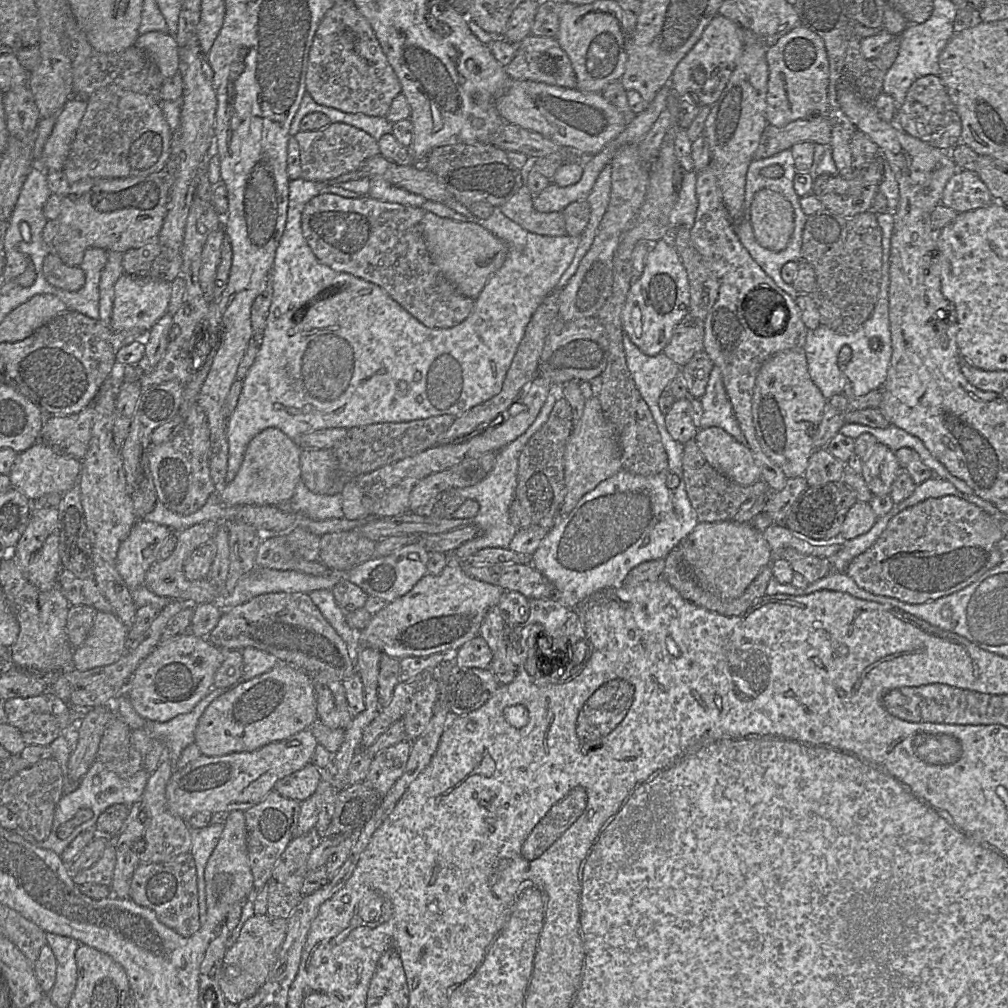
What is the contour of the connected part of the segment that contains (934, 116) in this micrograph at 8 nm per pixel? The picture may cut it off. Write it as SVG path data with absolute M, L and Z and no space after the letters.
M926 75L913 82L892 122L909 135L946 151L961 142L960 115L940 77L936 75Z

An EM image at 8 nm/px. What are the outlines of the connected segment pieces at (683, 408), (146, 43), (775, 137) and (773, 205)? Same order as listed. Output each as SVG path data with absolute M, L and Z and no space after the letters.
M683 398L673 404L665 415L665 425L673 440L683 445L695 440L699 428L692 421L691 398Z
M157 31L146 32L137 37L134 46L148 53L163 79L179 71L179 47L175 36Z
M828 116L795 120L783 127L767 125L753 159L772 157L784 150L791 150L793 145L804 141L821 145L830 144L831 125Z
M761 189L750 207L750 223L757 242L774 252L786 248L794 231L794 209L780 193Z

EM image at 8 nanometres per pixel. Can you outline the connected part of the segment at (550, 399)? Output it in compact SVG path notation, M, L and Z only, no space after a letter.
M548 394L542 408L540 409L539 414L537 415L536 419L534 422L528 427L528 429L520 435L517 439L514 441L510 442L503 448L499 449L496 451L497 457L496 457L496 462L491 470L491 472L479 483L465 487L465 488L459 488L457 489L457 495L460 497L467 497L468 499L473 499L476 500L479 503L479 511L478 513L473 517L473 518L464 518L464 519L469 519L469 525L475 525L481 530L481 534L477 536L476 538L462 544L460 547L458 547L453 553L451 553L451 558L460 560L462 558L465 558L471 554L474 554L475 552L484 549L484 548L509 548L509 545L511 541L513 540L514 536L517 533L517 528L511 523L510 521L510 516L509 516L509 508L514 500L515 497L515 491L517 487L517 475L518 475L518 465L519 465L519 457L520 454L529 441L529 439L544 425L544 423L548 420L548 417L555 405L555 403L559 399L554 396L554 394Z

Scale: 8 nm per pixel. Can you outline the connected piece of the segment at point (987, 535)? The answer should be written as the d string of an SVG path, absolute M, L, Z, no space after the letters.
M957 496L929 498L893 517L877 541L854 558L845 574L863 590L895 598L909 604L922 604L957 592L1002 562L997 543L1003 533L997 520L967 500Z

